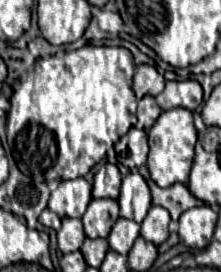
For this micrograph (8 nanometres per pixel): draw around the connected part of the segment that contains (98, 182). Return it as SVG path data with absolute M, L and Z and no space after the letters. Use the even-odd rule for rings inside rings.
M106 162L94 174L92 196L94 198L116 198L120 194L120 180L122 180L122 176L120 176L116 164Z

